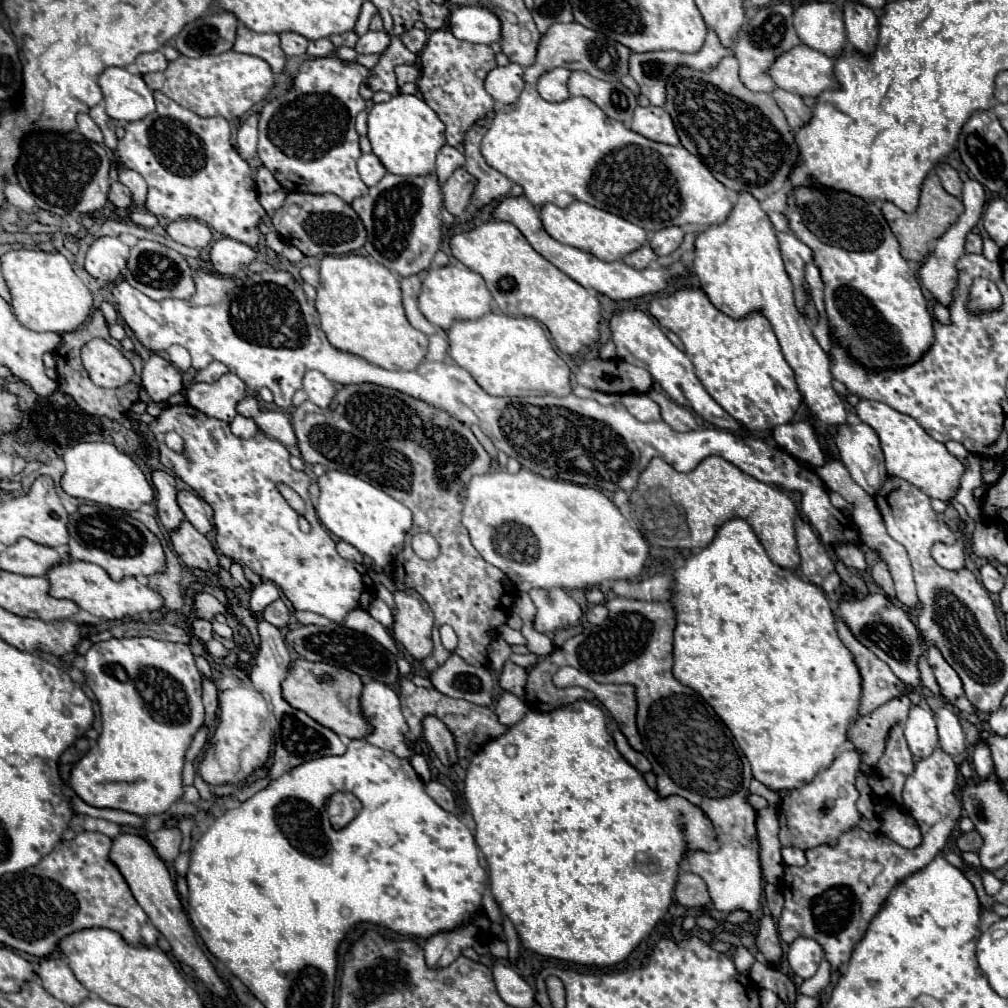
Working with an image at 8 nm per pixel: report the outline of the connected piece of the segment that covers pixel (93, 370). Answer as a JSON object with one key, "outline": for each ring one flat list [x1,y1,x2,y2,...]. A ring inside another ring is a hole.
{"outline":[[95,338,81,348,83,366,89,372,89,378,104,388,123,386,133,376,133,366,123,354,113,348,109,342]]}

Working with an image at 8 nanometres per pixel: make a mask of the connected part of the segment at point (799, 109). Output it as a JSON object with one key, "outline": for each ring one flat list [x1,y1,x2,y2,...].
{"outline":[[775,88,771,92,771,96,777,102,777,106,783,110,783,114,787,116,787,122,789,122,789,126,793,130,797,130,797,128,801,128,803,124,809,122,811,110,805,106,805,102,803,102,801,96,791,94,787,90,781,90,781,88]]}

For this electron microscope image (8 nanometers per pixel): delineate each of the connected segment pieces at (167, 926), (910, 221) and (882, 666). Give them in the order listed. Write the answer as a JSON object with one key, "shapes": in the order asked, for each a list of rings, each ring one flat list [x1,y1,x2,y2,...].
{"shapes":[[[121,832,119,836,113,838,111,844,111,852,109,852,109,860,119,868,119,872,123,874,127,886,131,888,135,900,139,902,139,906,145,910,145,914,149,916,151,924,169,940,171,944,171,954,177,962,185,962,195,970,195,976,201,978,209,990,217,996,225,996,227,988,221,982,221,978,215,974,211,962,207,960,207,956,203,954,203,950,197,944,195,938,195,930,191,920,187,918,179,896,175,892,175,882,171,880,171,874,167,870,167,866,163,864,163,860,159,860,159,856,155,856,155,850,151,848,151,844,147,844,147,840,143,840,143,836,139,834,131,834,131,832]],[[931,172,925,178,923,190,921,190,921,202,919,202,919,208,933,208,933,212,917,210,913,214,905,214,905,212,897,210,895,206,889,206,889,208,891,208,891,212,883,212,883,216,889,222,895,238,901,244,901,256,905,260,913,260,913,262,921,262,929,254,929,248,931,248,933,240,937,240,945,230,949,230,963,212,961,200,945,192,945,188,939,184,939,178,935,176,935,172]],[[837,618,835,626,839,632,839,638,855,656,855,664,859,666,859,672,863,678,863,696,861,696,859,714,869,714,881,704,885,704,887,700,909,694,907,686,891,672,891,668,883,660,879,660,867,646,855,640,851,628,847,628,843,618]]]}

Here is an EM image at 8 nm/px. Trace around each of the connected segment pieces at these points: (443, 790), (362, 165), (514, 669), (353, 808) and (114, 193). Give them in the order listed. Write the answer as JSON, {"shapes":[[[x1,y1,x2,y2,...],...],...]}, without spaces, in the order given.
{"shapes":[[[427,782,425,784,425,792,447,812,453,812,455,810,455,800,453,800,453,794,447,786,439,784,439,782]],[[369,152,369,154,363,154,357,162,357,168,359,168,359,174,361,174,361,180,367,184,367,186,375,186,385,174,387,170,383,168,381,160]],[[507,662,503,666,503,672,501,672,501,678,499,678,499,684,505,692,511,692,515,694,517,698,525,700,525,686,527,686,527,670,513,664,513,662]],[[337,792,329,798,329,804,327,804,327,812,335,828,347,826,357,816,359,810,361,810,361,802,351,792]],[[111,182,109,188,109,202,113,202,119,210,127,210,133,206,133,198,131,198,131,190,119,182]]]}

